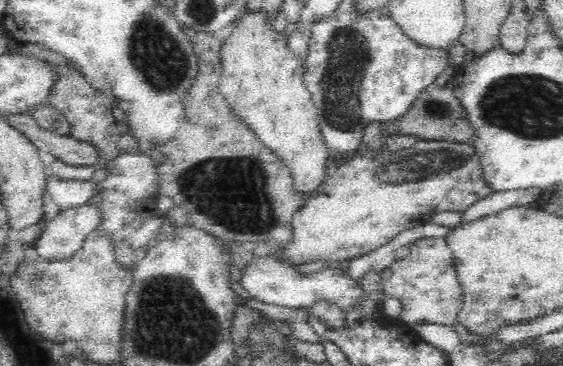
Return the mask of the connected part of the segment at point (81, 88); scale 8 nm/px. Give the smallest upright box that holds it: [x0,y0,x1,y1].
[49,65,129,167]

